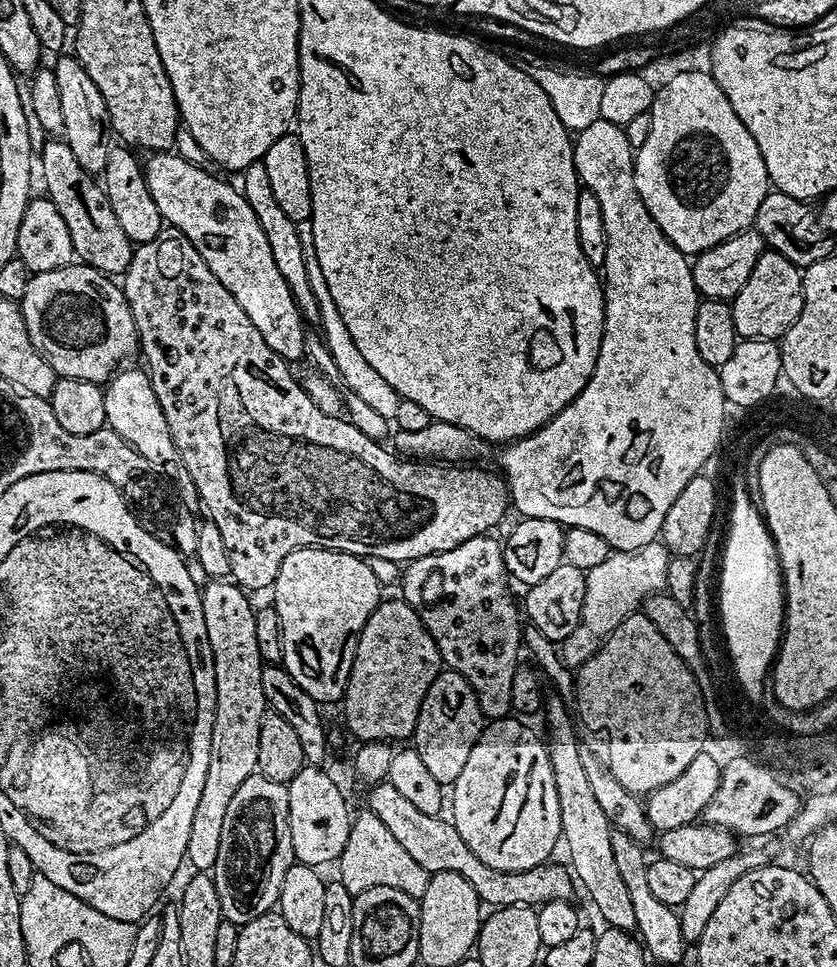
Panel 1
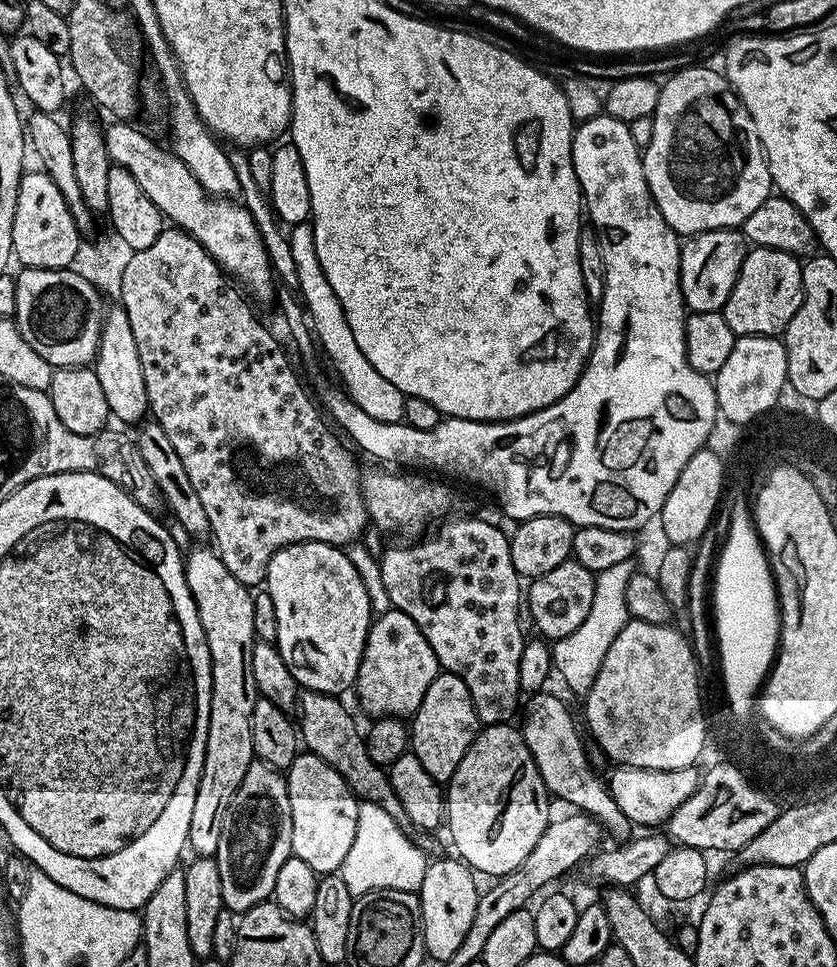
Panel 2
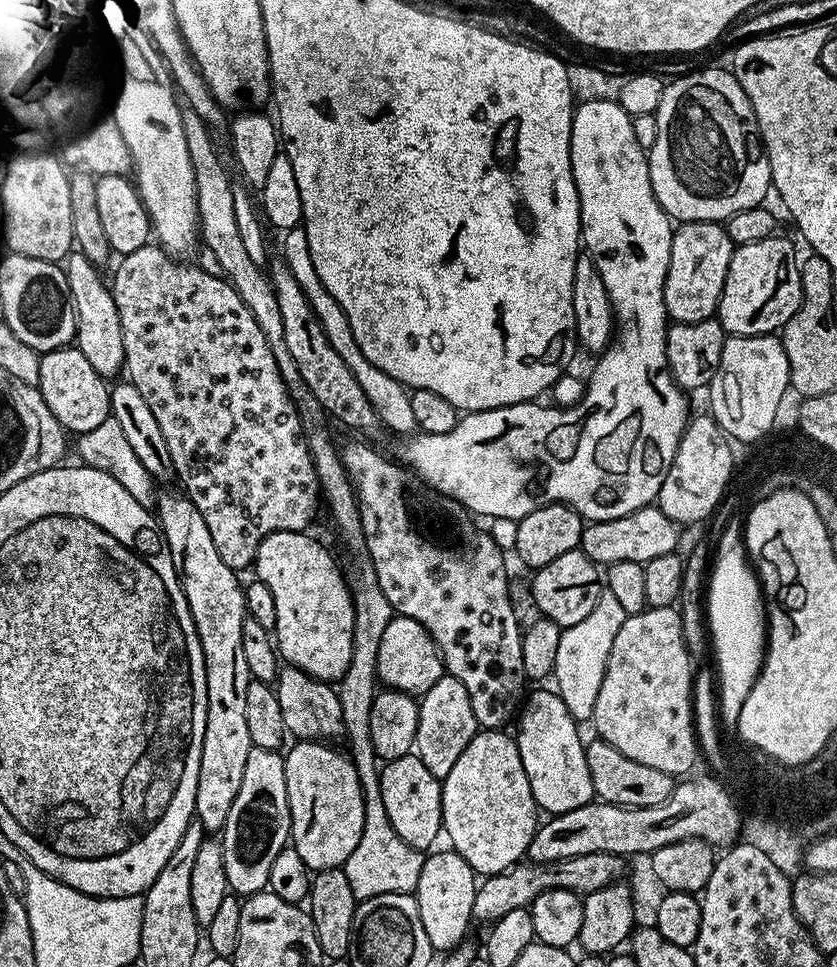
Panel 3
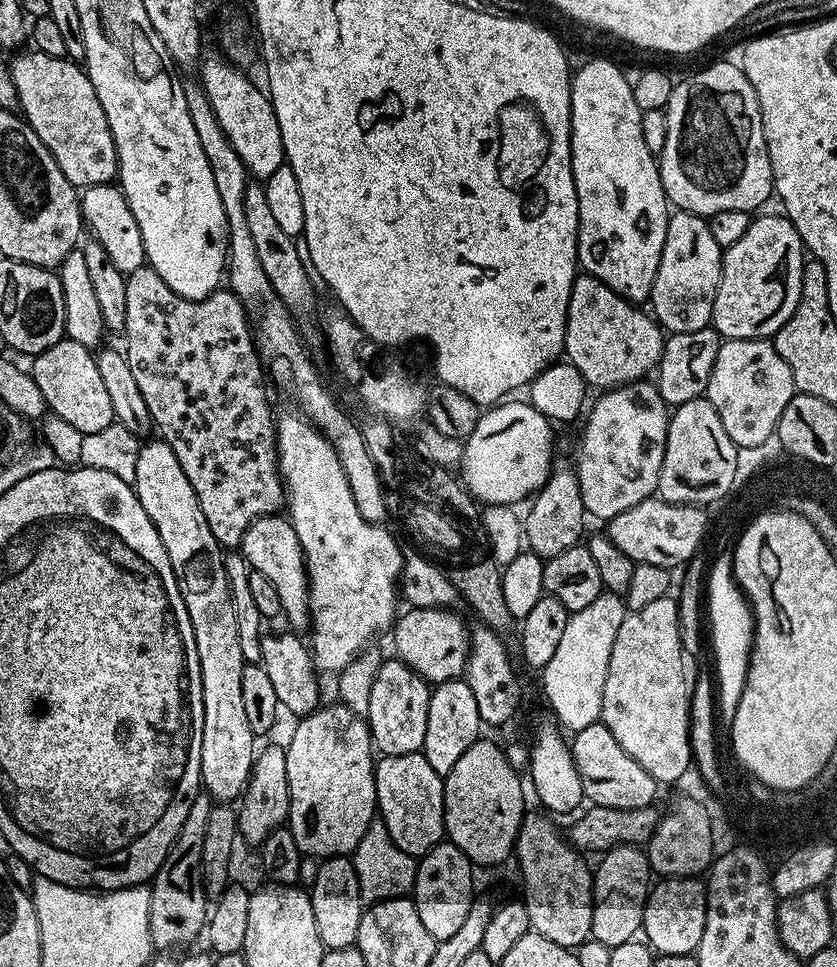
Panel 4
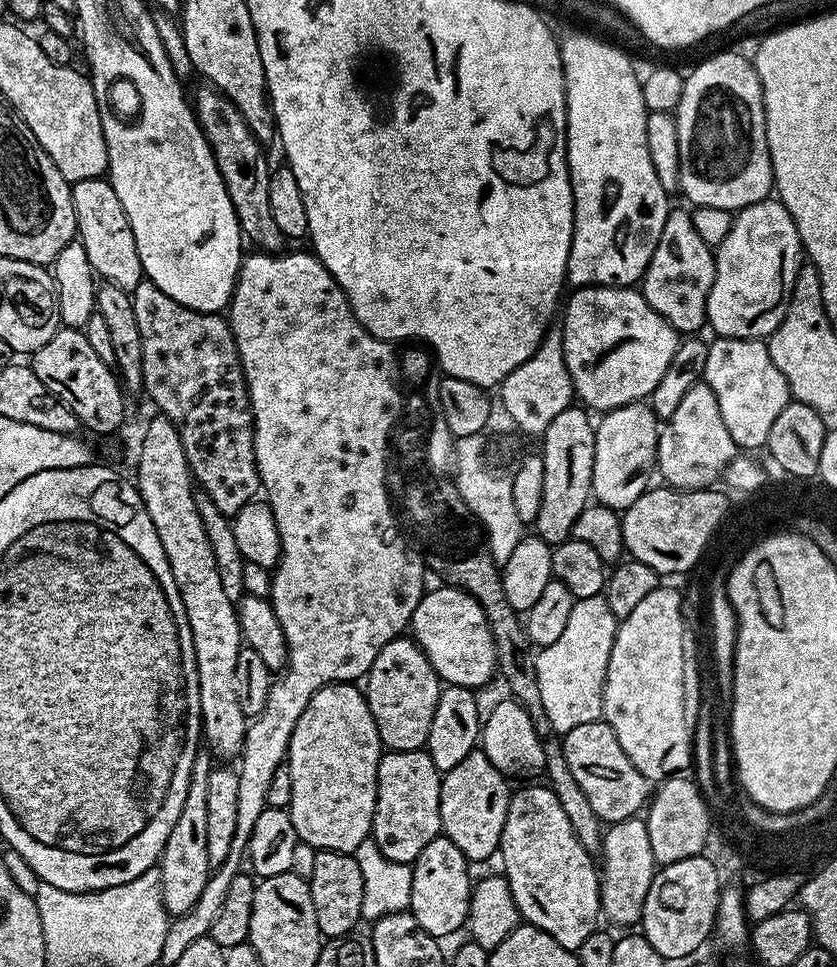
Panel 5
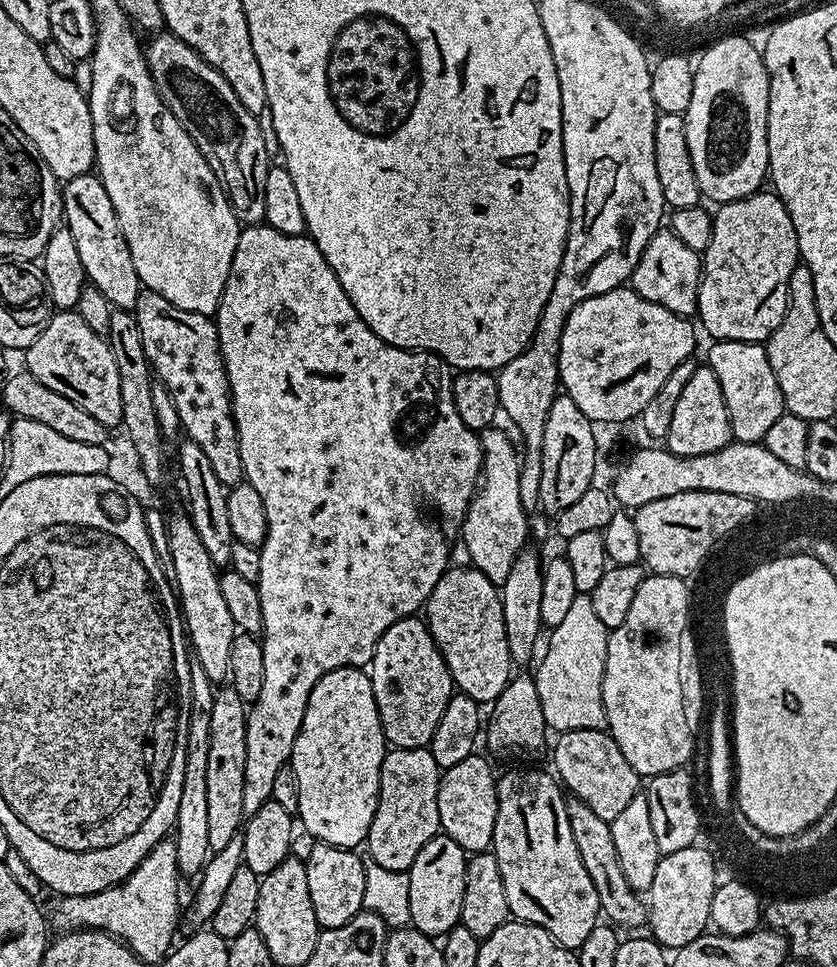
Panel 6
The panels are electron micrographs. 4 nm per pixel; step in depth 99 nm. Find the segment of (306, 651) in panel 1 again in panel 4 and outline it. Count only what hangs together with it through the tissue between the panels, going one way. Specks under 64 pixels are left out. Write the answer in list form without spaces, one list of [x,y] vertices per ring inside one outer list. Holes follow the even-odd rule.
[[[280,514],[258,518],[246,530],[242,555],[253,572],[266,574],[270,582],[274,582],[274,590],[278,590],[278,598],[282,598],[282,616],[288,619],[293,629],[307,629],[310,624],[308,607],[308,570],[304,562],[304,551],[298,542],[298,534],[294,534],[292,521]]]

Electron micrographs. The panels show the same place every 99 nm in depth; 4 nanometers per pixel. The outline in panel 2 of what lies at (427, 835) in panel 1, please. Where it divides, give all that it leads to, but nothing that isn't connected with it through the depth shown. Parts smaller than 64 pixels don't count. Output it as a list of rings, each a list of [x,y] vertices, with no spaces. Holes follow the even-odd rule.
[[[301,691],[298,701],[298,735],[303,747],[311,755],[322,758],[322,762],[334,766],[334,770],[342,774],[349,790],[356,795],[357,801],[374,802],[382,806],[390,818],[403,821],[402,802],[398,802],[398,794],[394,794],[394,786],[388,781],[387,771],[370,758],[365,733],[356,725],[355,718],[348,713],[342,701],[324,692]]]

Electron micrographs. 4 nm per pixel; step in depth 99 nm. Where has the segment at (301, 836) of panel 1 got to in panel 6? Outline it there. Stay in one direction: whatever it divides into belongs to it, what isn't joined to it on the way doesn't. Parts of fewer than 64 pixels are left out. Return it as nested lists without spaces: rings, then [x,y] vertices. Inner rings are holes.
[[[335,668],[318,678],[314,690],[310,690],[306,714],[302,718],[290,761],[298,786],[298,802],[294,808],[299,823],[300,820],[304,823],[313,841],[353,850],[367,841],[380,797],[380,767],[385,751],[386,741],[382,722],[378,718],[378,706],[374,702],[371,675],[364,668]]]

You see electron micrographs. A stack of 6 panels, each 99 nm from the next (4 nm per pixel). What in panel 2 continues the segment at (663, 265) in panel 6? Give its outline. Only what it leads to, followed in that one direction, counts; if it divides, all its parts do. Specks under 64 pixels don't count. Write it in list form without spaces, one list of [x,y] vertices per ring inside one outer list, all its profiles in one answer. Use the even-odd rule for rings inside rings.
[[[719,228],[687,237],[680,245],[680,285],[685,309],[689,313],[721,311],[724,303],[730,298],[730,290],[734,290],[734,282],[738,282],[742,262],[747,258],[749,251],[750,245],[744,239],[743,231],[735,228]]]

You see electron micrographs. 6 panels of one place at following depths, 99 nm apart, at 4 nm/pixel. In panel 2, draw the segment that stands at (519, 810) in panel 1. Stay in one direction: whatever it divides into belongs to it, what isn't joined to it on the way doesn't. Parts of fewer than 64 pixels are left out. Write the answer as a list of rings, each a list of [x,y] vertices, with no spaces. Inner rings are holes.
[[[511,723],[490,724],[476,733],[476,741],[466,750],[466,758],[458,762],[454,778],[446,785],[446,829],[452,835],[455,855],[477,873],[485,872],[488,878],[499,878],[510,874],[534,850],[538,838],[550,823],[548,803],[550,797],[538,774],[538,766],[524,741],[524,733]]]

